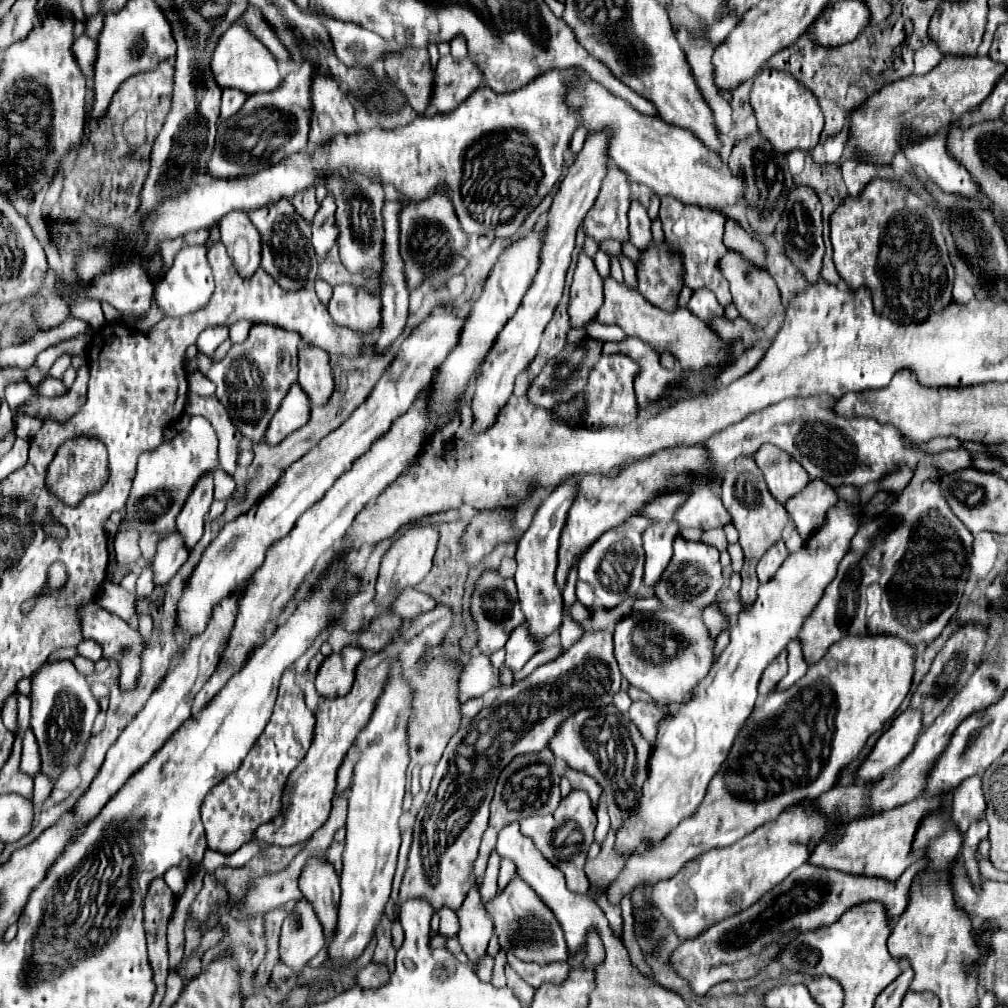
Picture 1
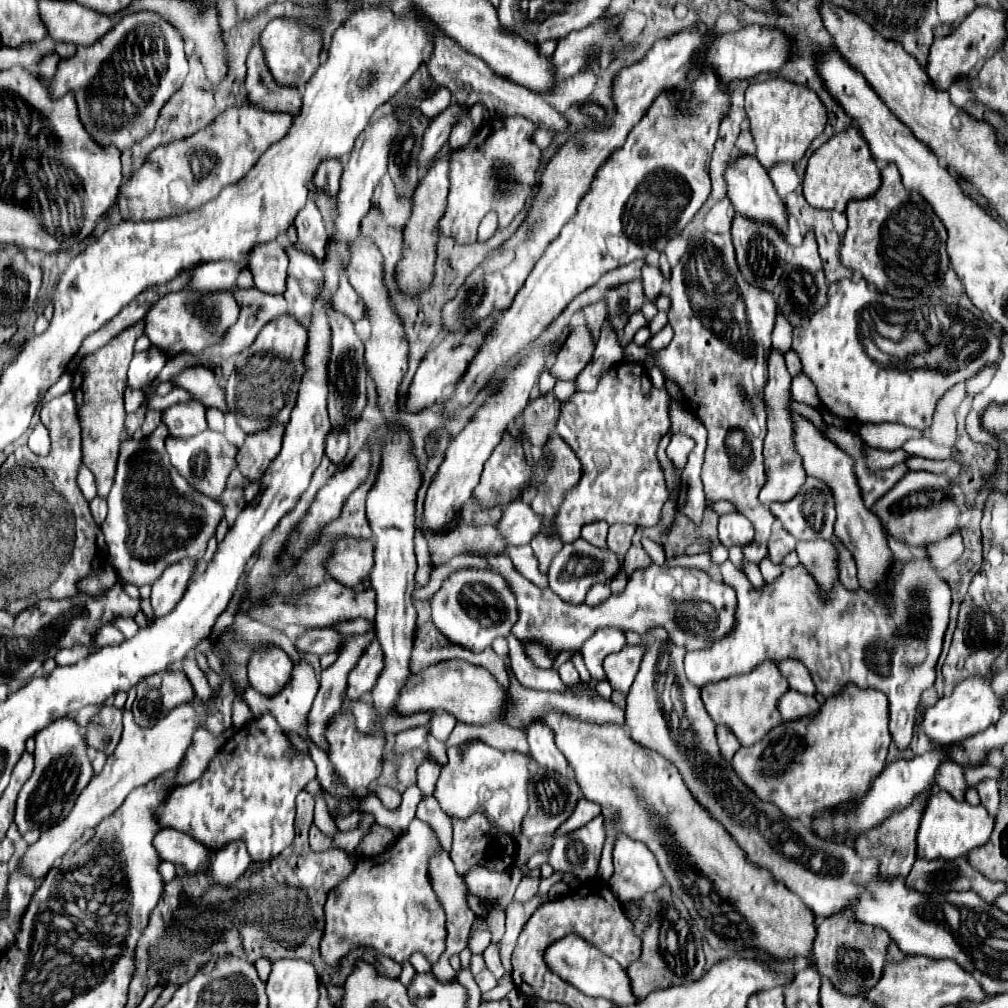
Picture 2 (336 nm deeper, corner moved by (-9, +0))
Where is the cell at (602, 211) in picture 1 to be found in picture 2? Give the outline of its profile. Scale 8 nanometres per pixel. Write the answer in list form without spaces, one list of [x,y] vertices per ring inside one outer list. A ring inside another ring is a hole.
[[[634,279],[630,283],[622,283],[614,289],[608,289],[606,301],[608,301],[608,321],[612,323],[616,333],[622,333],[630,315],[638,311],[646,301],[642,281]]]

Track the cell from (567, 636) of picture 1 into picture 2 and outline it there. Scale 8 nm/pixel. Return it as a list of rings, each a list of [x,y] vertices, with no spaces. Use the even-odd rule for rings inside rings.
[[[566,661],[560,669],[558,669],[558,673],[560,673],[560,679],[564,681],[564,683],[576,683],[576,681],[580,681],[580,675],[578,675],[578,671],[576,671],[576,667],[572,665],[572,661]]]

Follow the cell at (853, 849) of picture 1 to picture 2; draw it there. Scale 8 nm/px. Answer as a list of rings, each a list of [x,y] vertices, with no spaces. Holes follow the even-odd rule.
[[[934,789],[926,801],[926,807],[922,811],[920,829],[916,835],[916,857],[922,859],[956,859],[966,855],[970,849],[980,847],[988,841],[994,827],[994,819],[986,813],[982,805],[972,807],[966,801],[956,801],[950,797],[950,793],[942,789]]]

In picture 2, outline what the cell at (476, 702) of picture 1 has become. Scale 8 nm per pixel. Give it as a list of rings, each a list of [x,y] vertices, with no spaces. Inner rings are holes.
[[[428,755],[424,757],[422,765],[418,767],[418,787],[422,789],[424,795],[432,795],[434,793],[434,783],[440,775],[440,763],[436,763],[434,759],[430,759]]]

